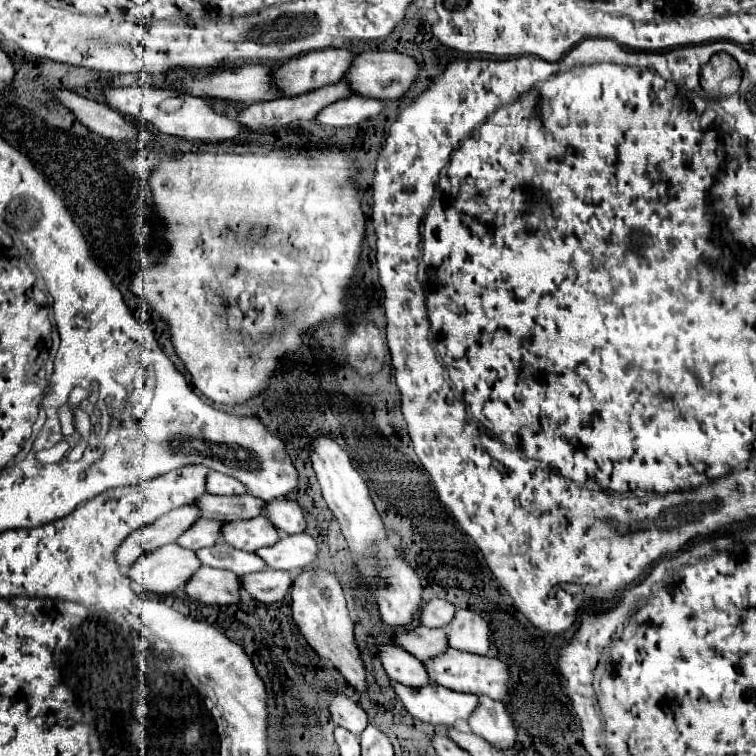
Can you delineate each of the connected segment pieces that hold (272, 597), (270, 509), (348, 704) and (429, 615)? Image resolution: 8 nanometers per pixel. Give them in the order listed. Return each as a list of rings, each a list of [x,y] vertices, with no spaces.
[[[263,570],[263,572],[253,572],[241,578],[243,588],[255,598],[265,604],[279,602],[285,598],[285,594],[291,588],[291,574],[285,570]]]
[[[271,500],[265,506],[265,516],[281,534],[301,534],[307,530],[307,520],[297,502]]]
[[[343,694],[333,696],[329,710],[331,710],[333,722],[335,722],[337,726],[341,726],[341,728],[353,732],[355,736],[359,736],[361,730],[365,730],[365,726],[369,724],[365,710],[363,710],[359,704],[355,704],[355,702],[351,702],[349,698],[345,698]]]
[[[433,598],[429,600],[423,610],[421,610],[421,624],[429,626],[429,628],[441,628],[441,626],[447,626],[447,622],[453,620],[453,614],[455,614],[455,606],[447,600],[439,600],[439,598]]]

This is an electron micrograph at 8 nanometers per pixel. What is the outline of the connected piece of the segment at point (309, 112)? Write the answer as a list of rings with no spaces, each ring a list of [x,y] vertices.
[[[341,78],[341,82],[335,82],[333,86],[323,86],[321,90],[309,90],[309,94],[297,94],[297,98],[277,98],[277,100],[269,100],[269,102],[251,104],[249,108],[245,106],[239,112],[237,120],[255,132],[269,132],[269,130],[287,126],[295,120],[313,120],[313,118],[317,118],[321,108],[337,102],[337,98],[347,98],[349,94],[353,94],[353,92],[345,86],[345,78]]]

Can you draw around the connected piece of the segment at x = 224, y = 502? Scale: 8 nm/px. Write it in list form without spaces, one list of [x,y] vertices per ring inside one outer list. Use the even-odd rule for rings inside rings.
[[[205,494],[203,498],[197,500],[197,506],[201,506],[201,518],[233,522],[261,516],[261,506],[265,506],[265,502],[261,502],[261,498],[253,498],[251,494],[243,496]]]

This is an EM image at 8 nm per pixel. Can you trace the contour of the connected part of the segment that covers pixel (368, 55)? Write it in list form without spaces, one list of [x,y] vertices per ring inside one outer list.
[[[361,52],[355,60],[345,78],[349,80],[355,94],[379,100],[397,100],[401,98],[415,82],[419,74],[419,64],[413,56],[399,54],[399,52]]]

